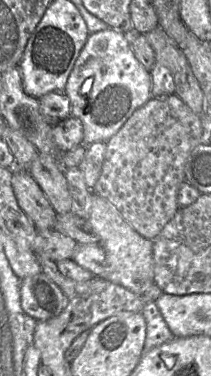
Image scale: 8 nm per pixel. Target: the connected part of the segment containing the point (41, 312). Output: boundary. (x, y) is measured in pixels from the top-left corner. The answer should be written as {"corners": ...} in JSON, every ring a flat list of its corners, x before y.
{"corners":[[43,272,20,279,21,307,36,321,59,315,67,304,60,287]]}

